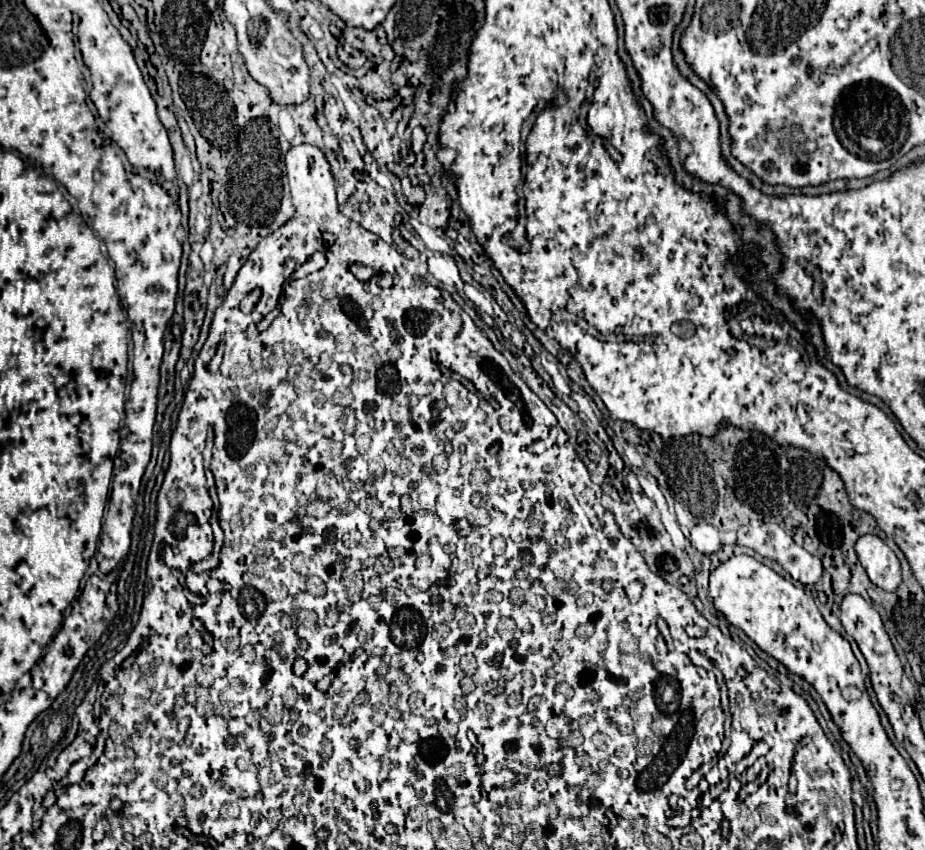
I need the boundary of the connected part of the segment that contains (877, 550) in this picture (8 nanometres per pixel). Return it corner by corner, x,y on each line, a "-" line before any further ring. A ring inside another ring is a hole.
875,534
859,536
855,544
857,558
865,568
869,580
883,588
895,590
901,584
901,566
895,552

